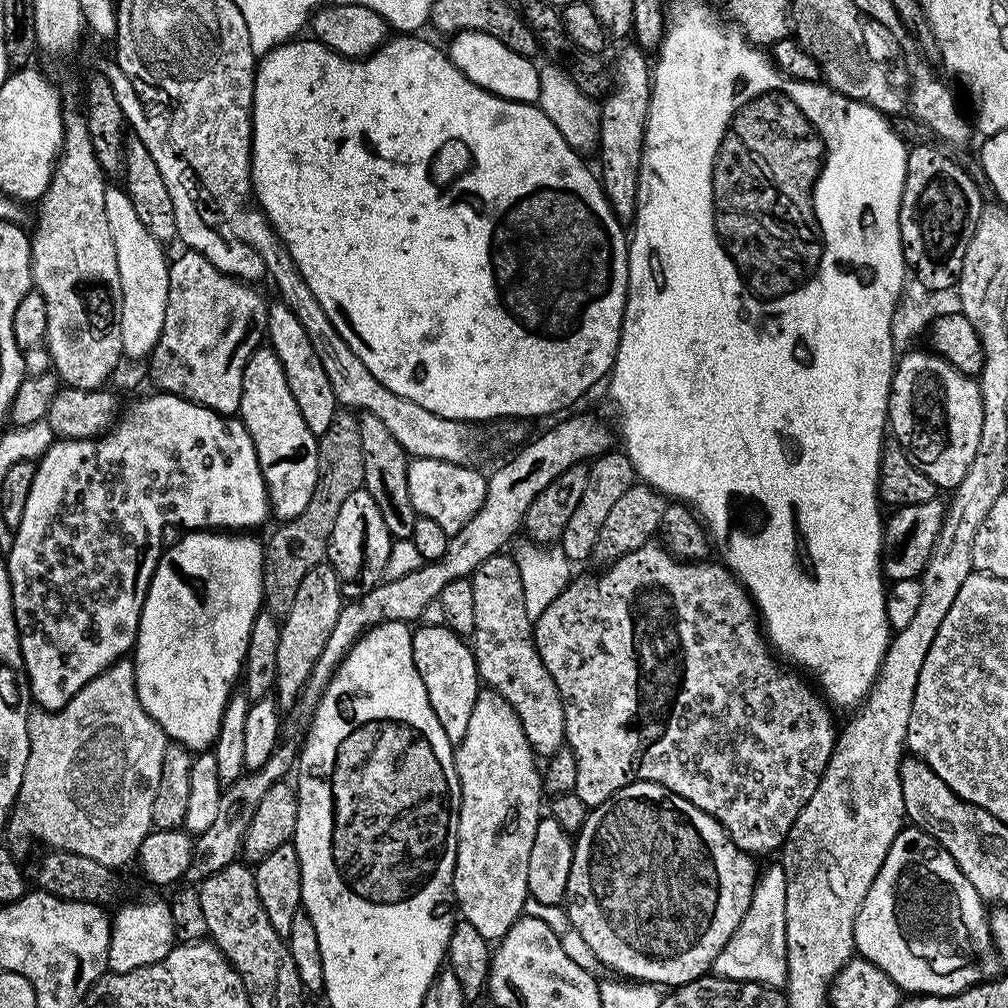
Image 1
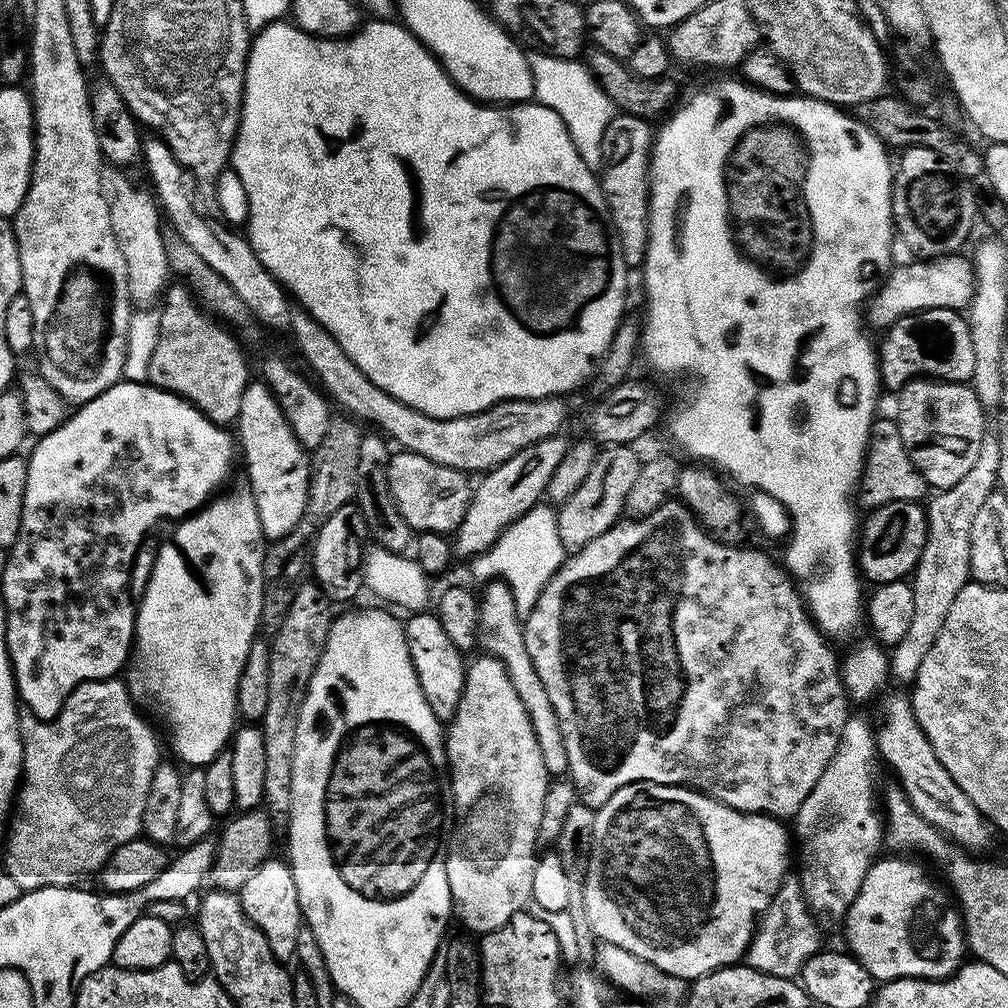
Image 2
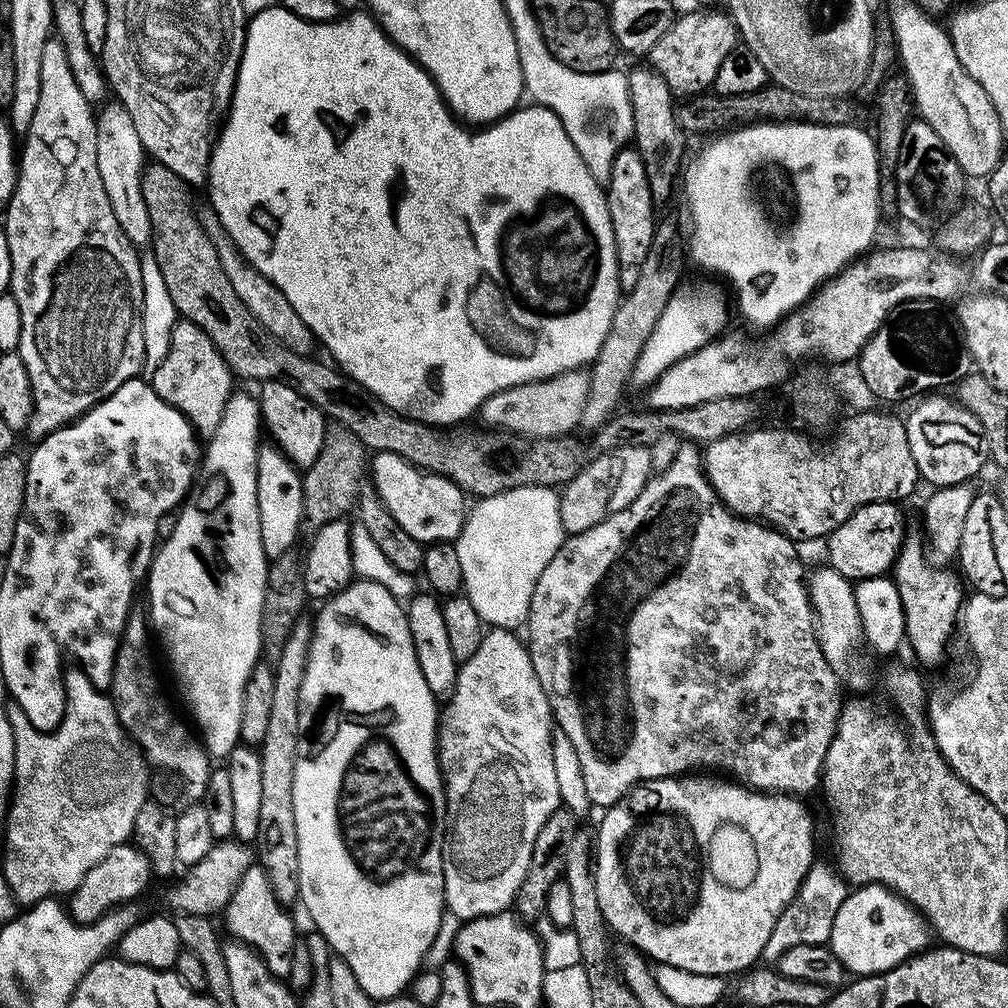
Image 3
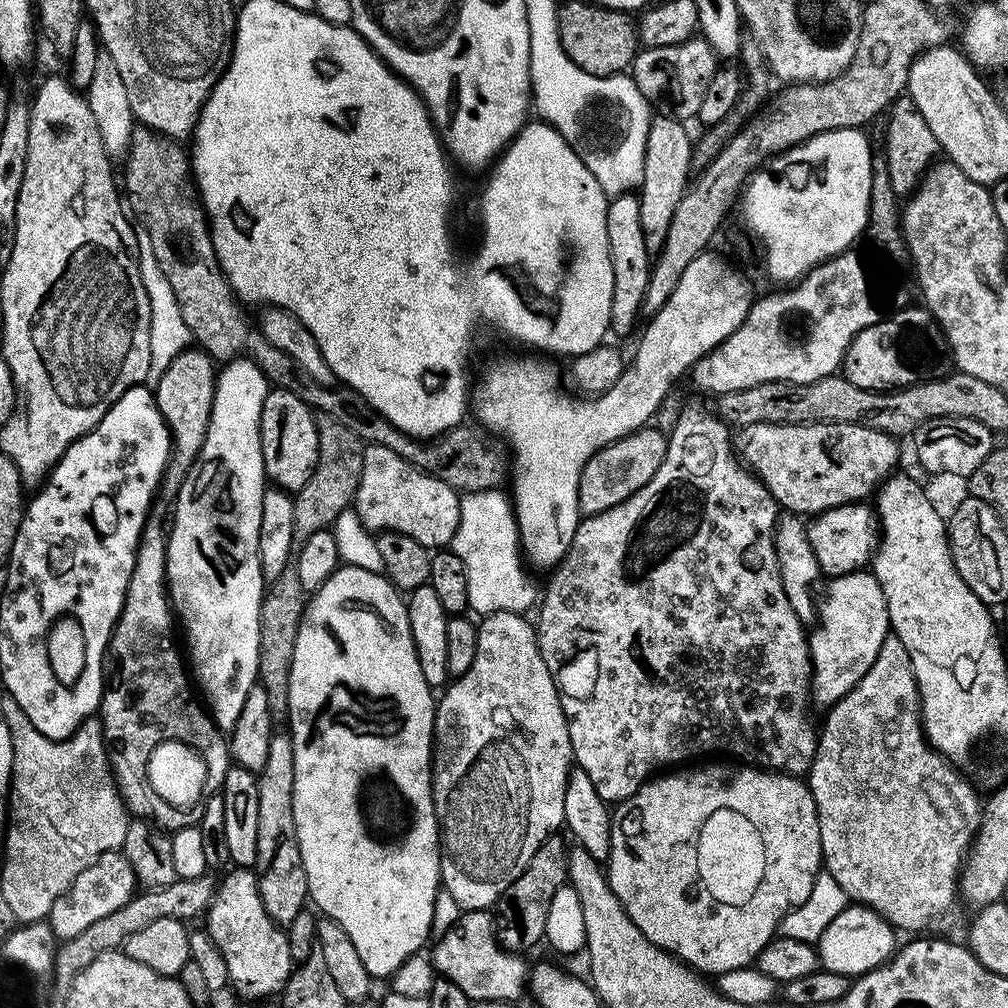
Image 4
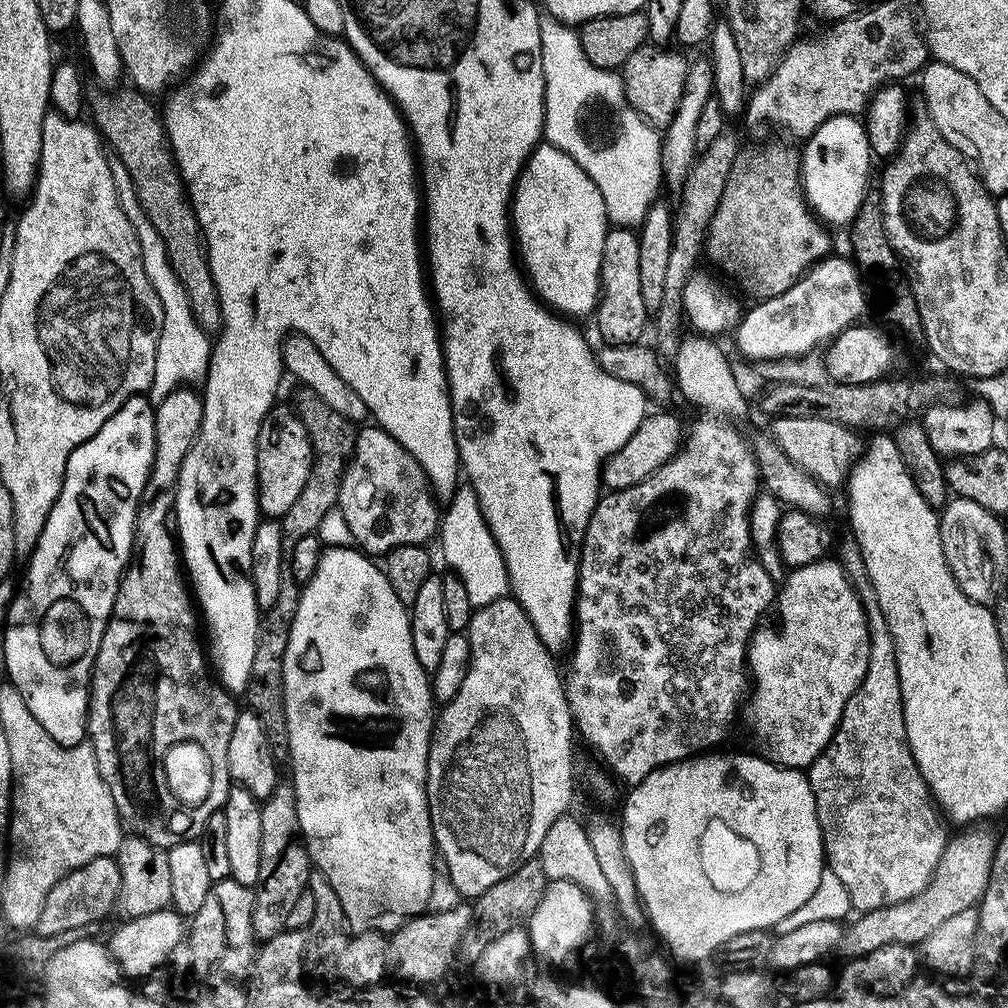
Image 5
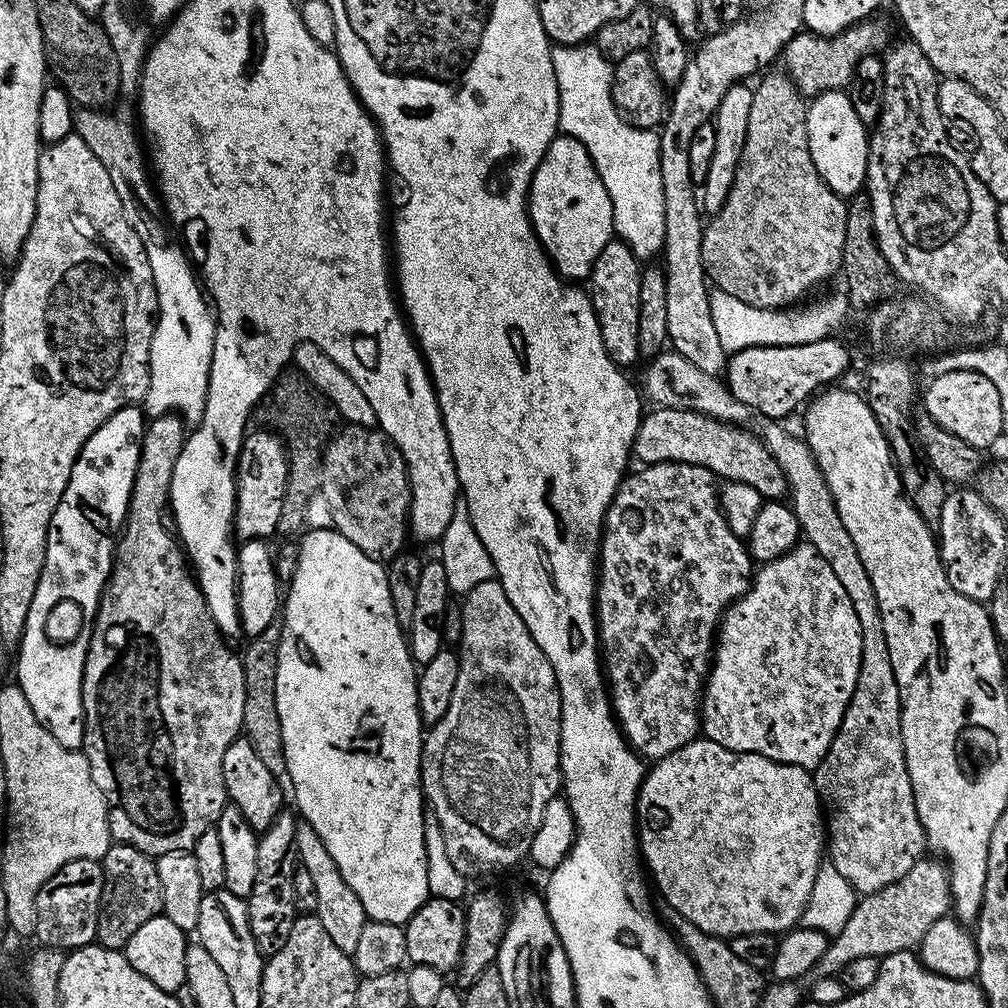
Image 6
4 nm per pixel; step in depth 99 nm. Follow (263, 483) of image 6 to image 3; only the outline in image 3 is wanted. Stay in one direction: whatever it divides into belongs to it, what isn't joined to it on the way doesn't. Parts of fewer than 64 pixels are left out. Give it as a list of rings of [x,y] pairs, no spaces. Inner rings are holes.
[[[266,380],[259,385],[258,403],[260,406],[260,419],[263,427],[270,435],[271,443],[275,444],[280,452],[297,470],[307,470],[318,462],[318,454],[322,450],[322,438],[326,434],[329,421],[323,412],[314,406],[298,390],[286,386],[281,380]]]

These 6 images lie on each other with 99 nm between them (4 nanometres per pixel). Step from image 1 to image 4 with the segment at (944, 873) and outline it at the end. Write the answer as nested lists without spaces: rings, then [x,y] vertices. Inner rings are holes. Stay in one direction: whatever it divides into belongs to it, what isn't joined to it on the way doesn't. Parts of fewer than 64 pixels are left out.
[[[853,903],[844,908],[830,926],[821,934],[818,941],[820,968],[826,972],[842,974],[849,978],[859,978],[866,972],[887,964],[897,951],[897,933],[891,924],[877,914],[873,908],[865,908],[863,904]]]

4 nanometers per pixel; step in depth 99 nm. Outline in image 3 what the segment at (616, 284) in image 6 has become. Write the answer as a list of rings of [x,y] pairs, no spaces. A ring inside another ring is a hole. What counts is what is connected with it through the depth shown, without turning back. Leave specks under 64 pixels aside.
[[[625,146],[621,148],[620,153],[614,158],[610,178],[606,185],[606,195],[610,210],[610,226],[614,226],[614,246],[618,258],[618,282],[624,292],[630,292],[638,283],[642,262],[646,262],[646,258],[652,252],[652,243],[658,227],[658,221],[656,221],[658,204],[652,198],[646,166],[635,147]]]

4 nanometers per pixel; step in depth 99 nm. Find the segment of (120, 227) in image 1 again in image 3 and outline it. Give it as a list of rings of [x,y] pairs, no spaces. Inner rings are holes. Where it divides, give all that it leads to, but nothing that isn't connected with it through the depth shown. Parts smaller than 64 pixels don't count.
[[[108,102],[99,109],[96,117],[96,153],[98,154],[98,174],[102,174],[102,186],[106,186],[106,198],[110,198],[110,206],[114,206],[114,218],[118,218],[118,226],[122,226],[122,234],[132,245],[147,245],[152,239],[150,214],[146,214],[146,198],[142,198],[142,174],[146,167],[146,153],[142,146],[142,138],[138,138],[138,130],[134,130],[134,122],[130,114],[118,102]]]

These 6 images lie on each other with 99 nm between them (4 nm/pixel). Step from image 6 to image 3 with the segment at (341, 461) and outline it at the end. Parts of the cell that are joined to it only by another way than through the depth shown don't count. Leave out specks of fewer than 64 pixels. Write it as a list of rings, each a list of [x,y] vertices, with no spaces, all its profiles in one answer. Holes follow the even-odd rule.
[[[377,452],[370,460],[370,483],[376,487],[382,502],[386,502],[386,510],[394,514],[398,526],[402,526],[410,538],[421,544],[427,546],[437,542],[452,542],[463,530],[466,493],[446,477],[422,472],[406,462],[406,458],[398,458],[398,454]]]

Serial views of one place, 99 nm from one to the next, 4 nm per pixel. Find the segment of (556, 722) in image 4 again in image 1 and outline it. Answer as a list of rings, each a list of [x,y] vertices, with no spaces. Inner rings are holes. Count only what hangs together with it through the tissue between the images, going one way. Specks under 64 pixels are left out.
[[[482,690],[476,696],[474,702],[474,714],[470,714],[470,726],[466,730],[466,738],[461,744],[455,745],[454,755],[456,758],[456,773],[460,783],[460,817],[458,818],[458,850],[456,851],[456,861],[454,862],[454,878],[452,879],[452,895],[455,907],[459,915],[470,926],[475,926],[478,934],[486,938],[489,942],[498,942],[514,926],[514,922],[520,919],[524,911],[524,903],[529,898],[528,894],[528,867],[530,866],[530,846],[534,846],[534,830],[538,830],[538,822],[542,819],[540,812],[540,796],[542,797],[542,772],[536,763],[538,757],[532,751],[530,742],[522,730],[522,722],[518,718],[516,711],[502,698],[502,694],[491,690]]]

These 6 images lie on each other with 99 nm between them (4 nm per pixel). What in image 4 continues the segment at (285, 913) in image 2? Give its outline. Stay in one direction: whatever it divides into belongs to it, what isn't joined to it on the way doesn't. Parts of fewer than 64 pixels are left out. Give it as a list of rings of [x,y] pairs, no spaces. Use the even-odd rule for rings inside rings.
[[[232,866],[221,876],[206,911],[206,931],[225,959],[231,988],[244,1002],[279,997],[294,971],[287,931],[266,914],[253,869]]]

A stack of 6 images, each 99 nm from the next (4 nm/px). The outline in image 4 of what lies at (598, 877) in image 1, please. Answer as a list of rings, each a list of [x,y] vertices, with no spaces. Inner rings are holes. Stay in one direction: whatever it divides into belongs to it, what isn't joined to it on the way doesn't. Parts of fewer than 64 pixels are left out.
[[[732,762],[724,763],[728,764],[708,764],[705,768],[692,768],[689,772],[676,770],[673,771],[676,772],[673,776],[664,776],[661,780],[649,779],[633,796],[619,801],[611,813],[612,833],[606,861],[610,890],[614,892],[626,914],[630,914],[634,926],[638,926],[638,930],[642,930],[642,934],[646,934],[646,938],[650,938],[654,946],[672,953],[677,960],[683,960],[689,968],[700,974],[721,974],[749,967],[756,955],[777,935],[784,915],[793,912],[798,906],[802,906],[802,902],[806,902],[806,898],[810,898],[810,890],[814,890],[814,882],[822,871],[818,814],[807,783],[782,772],[755,766],[737,766]]]

